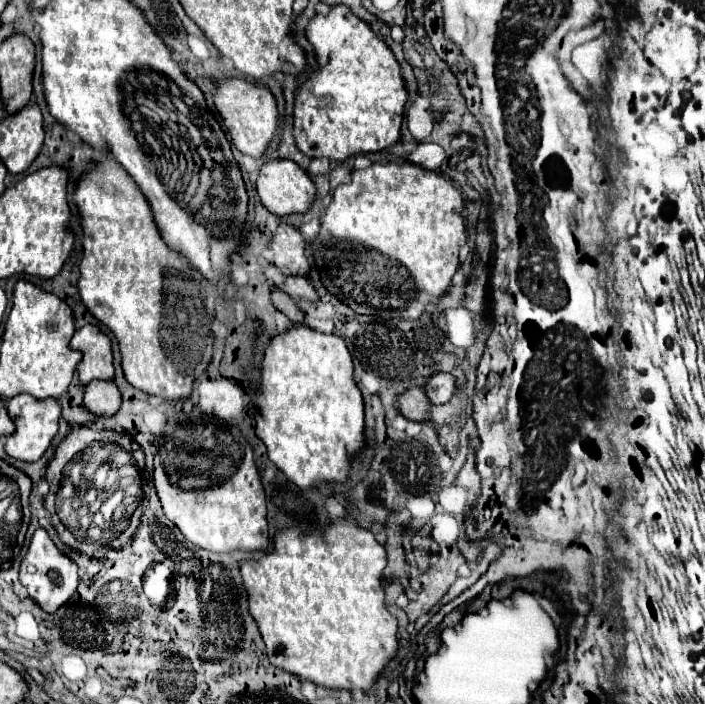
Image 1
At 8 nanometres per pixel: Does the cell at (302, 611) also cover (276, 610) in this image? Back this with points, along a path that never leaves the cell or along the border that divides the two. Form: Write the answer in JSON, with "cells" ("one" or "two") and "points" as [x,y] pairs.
{"cells":"one","points":[[290,619]]}

